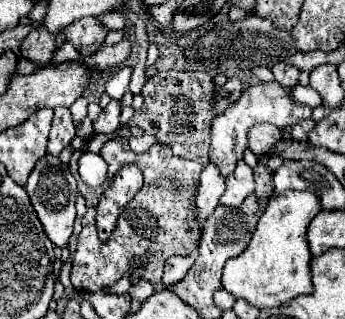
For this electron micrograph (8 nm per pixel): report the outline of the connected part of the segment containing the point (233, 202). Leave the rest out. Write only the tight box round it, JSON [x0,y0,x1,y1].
[221,160,255,206]

